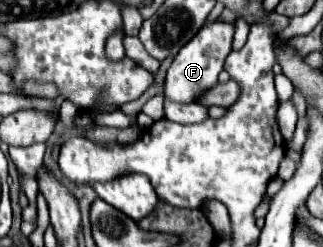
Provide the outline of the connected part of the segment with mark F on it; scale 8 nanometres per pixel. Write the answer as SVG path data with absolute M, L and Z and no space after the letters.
M214 21L212 25L202 27L174 57L172 65L168 67L166 73L166 83L164 83L164 97L174 101L174 103L194 103L198 101L210 87L218 83L218 73L224 69L224 59L232 51L232 35L234 35L234 25L232 23L220 23Z

